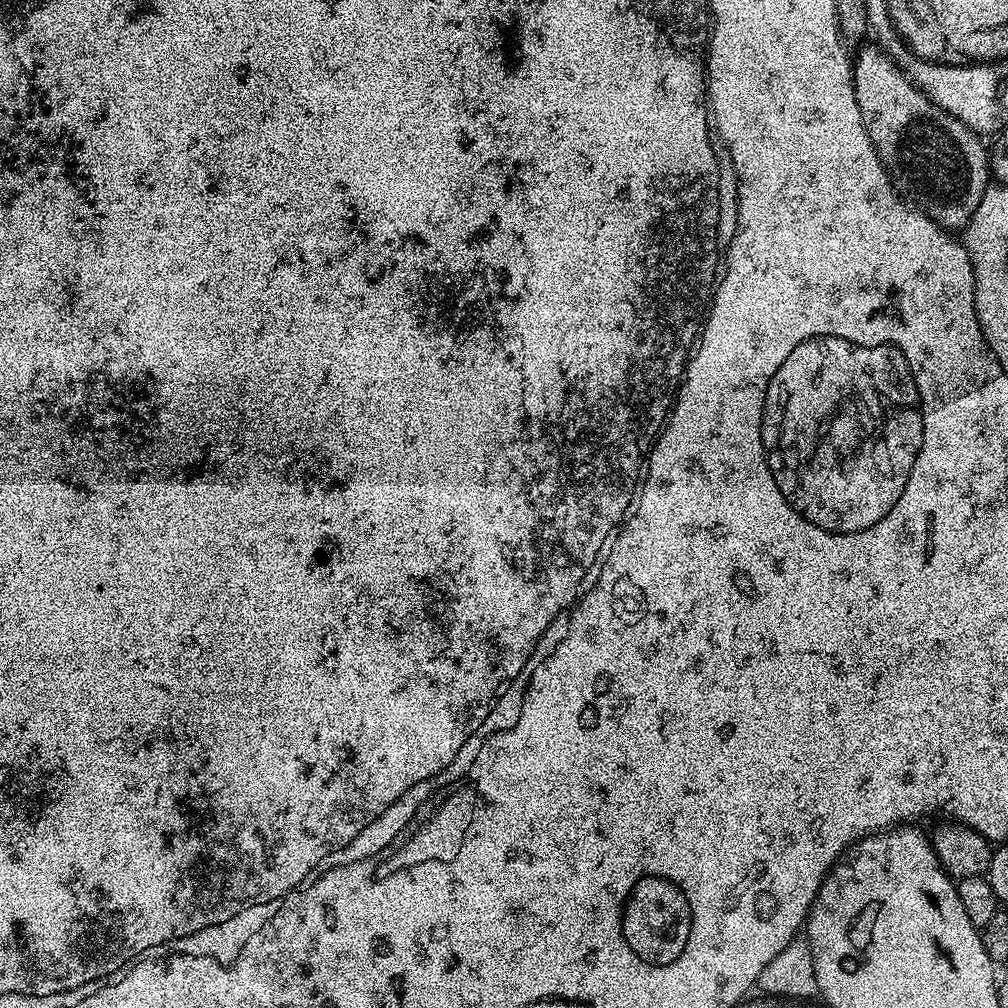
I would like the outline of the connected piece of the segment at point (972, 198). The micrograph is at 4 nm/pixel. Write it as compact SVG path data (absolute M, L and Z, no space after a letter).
M872 42L868 43L859 49L861 52L857 56L855 53L852 80L856 84L854 94L858 98L858 110L862 110L862 122L866 126L866 134L870 134L870 142L874 142L880 161L884 163L884 168L892 177L897 189L911 197L935 224L949 230L967 228L968 219L972 217L974 210L978 210L978 202L982 202L982 194L990 183L989 149L980 141L983 139L972 129L967 128L960 119L939 108L886 55L883 48Z

